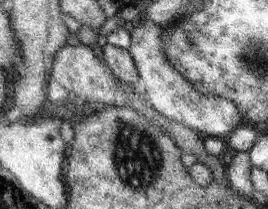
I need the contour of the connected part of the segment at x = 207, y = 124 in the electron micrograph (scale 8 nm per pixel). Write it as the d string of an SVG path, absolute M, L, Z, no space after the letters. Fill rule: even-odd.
M143 20L140 26L134 27L130 32L130 47L127 50L132 54L147 99L162 115L194 129L202 136L227 137L243 124L236 104L220 96L202 94L186 78L182 78L166 56L160 35L162 28L150 20Z

